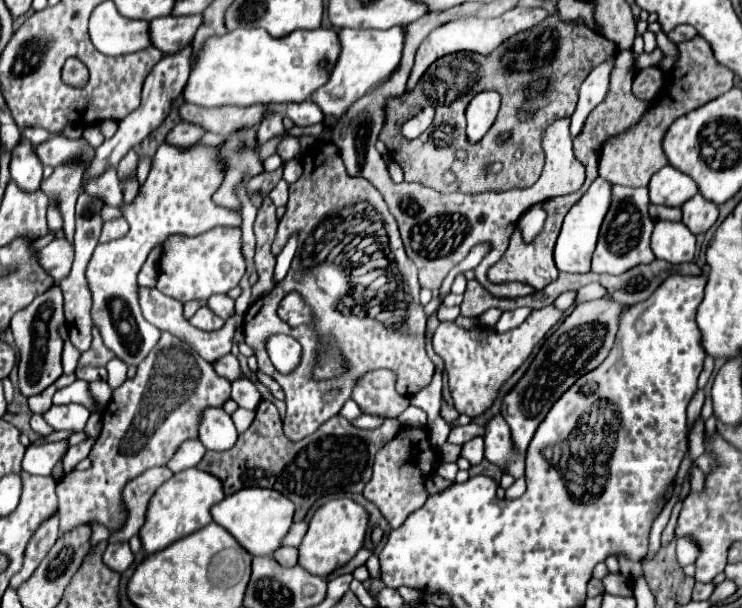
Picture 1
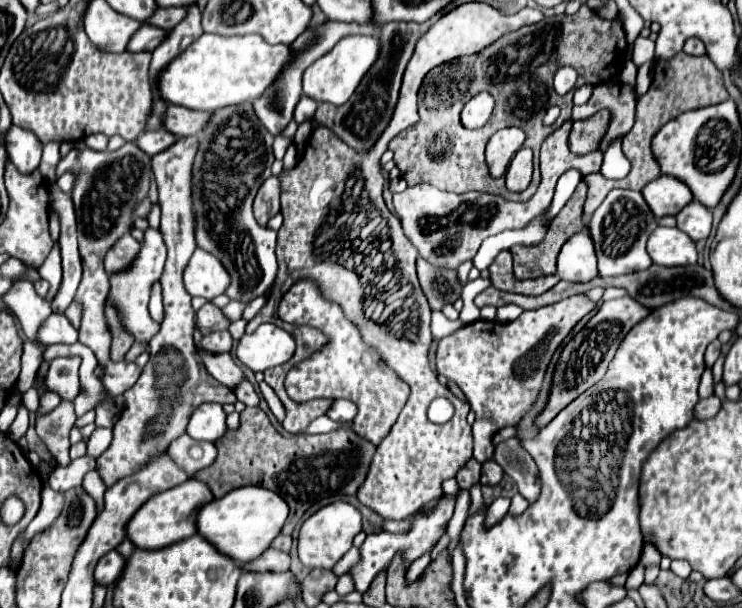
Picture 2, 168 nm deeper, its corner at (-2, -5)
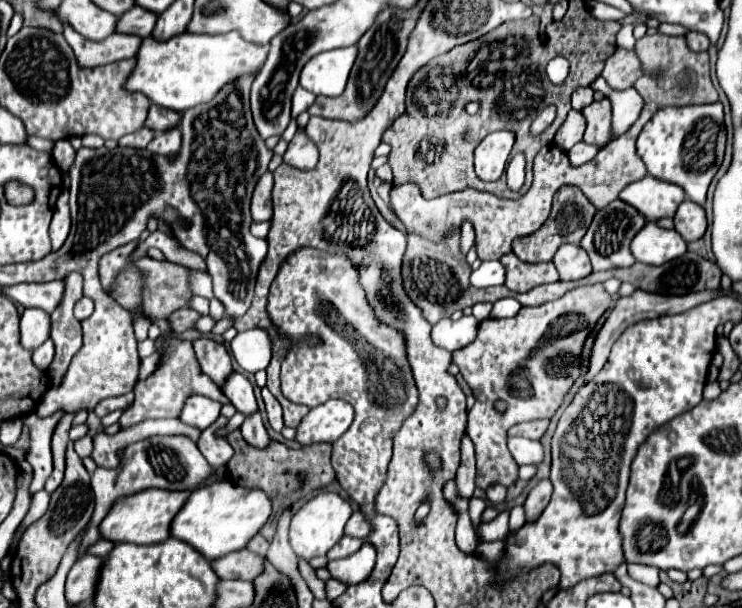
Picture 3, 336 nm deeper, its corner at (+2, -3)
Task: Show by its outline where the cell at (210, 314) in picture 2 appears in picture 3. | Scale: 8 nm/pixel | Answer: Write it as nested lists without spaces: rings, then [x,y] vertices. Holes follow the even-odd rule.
[[[187,307],[177,309],[175,313],[169,315],[171,331],[173,331],[173,333],[183,333],[183,331],[187,331],[187,329],[193,327],[193,323],[195,323],[199,317],[201,317],[201,315],[199,315],[197,311],[193,311],[193,309],[187,309]]]

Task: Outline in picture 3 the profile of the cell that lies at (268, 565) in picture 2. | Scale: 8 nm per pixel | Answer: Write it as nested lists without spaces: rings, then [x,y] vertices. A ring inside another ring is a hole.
[[[241,549],[211,561],[211,569],[219,579],[241,579],[253,581],[263,571],[263,557]]]

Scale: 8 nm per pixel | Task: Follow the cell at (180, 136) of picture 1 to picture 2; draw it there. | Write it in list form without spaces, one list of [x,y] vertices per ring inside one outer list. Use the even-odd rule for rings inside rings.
[[[157,129],[157,131],[145,131],[137,137],[137,145],[147,153],[147,155],[155,155],[155,153],[161,153],[163,149],[171,147],[175,143],[175,135],[173,133],[167,133],[165,129]]]

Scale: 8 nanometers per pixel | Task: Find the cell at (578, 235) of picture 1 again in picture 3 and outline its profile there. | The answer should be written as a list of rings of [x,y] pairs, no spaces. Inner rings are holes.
[[[561,245],[553,257],[561,281],[583,279],[591,273],[591,263],[587,253],[579,245]]]

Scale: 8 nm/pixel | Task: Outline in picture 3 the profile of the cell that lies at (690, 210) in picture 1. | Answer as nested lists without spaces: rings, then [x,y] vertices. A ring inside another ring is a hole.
[[[683,201],[675,213],[675,231],[681,233],[685,241],[697,241],[707,229],[705,209],[693,201]]]

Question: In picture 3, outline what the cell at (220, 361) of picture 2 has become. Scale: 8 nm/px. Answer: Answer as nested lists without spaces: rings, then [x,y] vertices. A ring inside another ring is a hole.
[[[231,373],[229,375],[229,379],[227,379],[225,387],[223,387],[223,393],[229,397],[233,407],[239,413],[243,413],[245,417],[249,417],[249,415],[253,415],[257,411],[253,385],[241,373]]]

